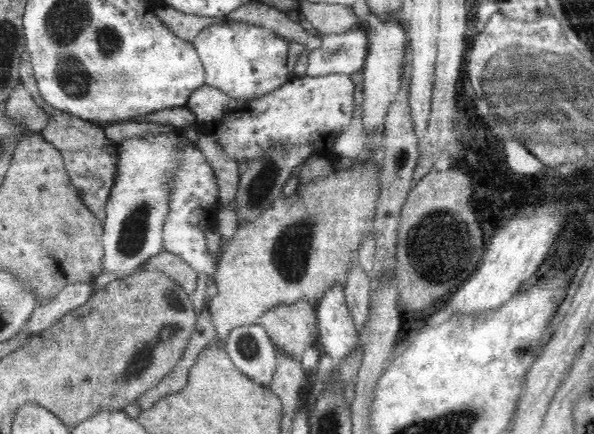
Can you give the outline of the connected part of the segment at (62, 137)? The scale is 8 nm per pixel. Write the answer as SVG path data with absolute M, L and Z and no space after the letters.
M26 50L21 54L21 74L19 76L23 87L32 95L33 101L48 113L49 121L40 135L62 153L67 173L74 188L78 191L79 198L84 201L88 210L103 223L106 218L106 205L110 190L112 190L114 178L116 178L119 144L106 138L104 128L100 125L54 109L42 98L35 81L31 56Z

